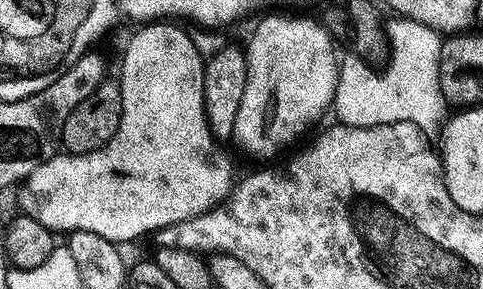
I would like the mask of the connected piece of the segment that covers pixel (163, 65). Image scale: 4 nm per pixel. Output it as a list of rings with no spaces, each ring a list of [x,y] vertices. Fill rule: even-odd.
[[[154,20],[149,24],[142,24],[130,38],[130,43],[126,46],[126,51],[122,54],[122,78],[120,85],[122,88],[122,119],[120,128],[108,144],[96,148],[87,154],[67,154],[59,152],[54,157],[49,158],[44,164],[37,166],[30,177],[21,183],[17,191],[18,202],[21,213],[31,214],[40,224],[44,224],[49,230],[55,232],[96,232],[96,236],[104,236],[104,240],[115,244],[130,242],[133,238],[142,238],[145,234],[153,235],[155,232],[163,230],[166,226],[175,226],[189,218],[200,216],[206,210],[211,210],[226,201],[230,197],[232,181],[230,182],[230,162],[226,159],[226,154],[221,145],[212,136],[210,125],[206,119],[206,109],[204,108],[204,58],[198,53],[196,44],[190,39],[189,33],[185,29],[181,30],[181,25],[171,24],[166,20]]]

